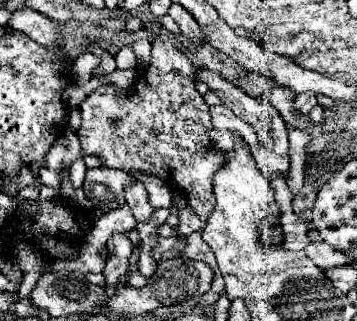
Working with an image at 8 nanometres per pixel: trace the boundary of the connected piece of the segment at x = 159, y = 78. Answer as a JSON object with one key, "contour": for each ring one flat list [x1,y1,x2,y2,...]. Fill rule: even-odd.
{"contour":[[160,35,154,37,152,61,144,71,138,71,136,81,128,89,118,89,116,85,108,83,108,85,100,85,94,93,86,95,86,99,80,105,82,127,76,135,80,139,82,151,86,155,96,155,102,167,112,167,122,171,142,171,142,173,160,177,162,181,166,181,170,187,174,187,178,193,182,193,188,199,192,211,202,221,208,221,210,213,214,211,212,177,228,161,228,157,210,139,210,131,212,131,210,105,196,91,196,71,198,67,192,63,192,59,188,59,168,39]]}

